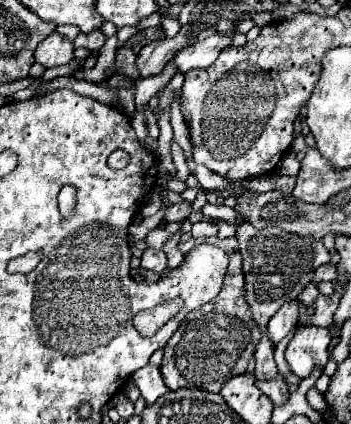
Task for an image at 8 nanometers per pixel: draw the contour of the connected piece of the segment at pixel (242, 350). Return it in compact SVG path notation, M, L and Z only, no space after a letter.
M216 238L214 244L218 244L230 256L226 282L222 292L204 308L190 312L186 320L178 326L178 330L172 334L172 338L166 342L160 372L170 390L202 388L208 392L220 392L226 380L246 372L248 360L252 358L256 344L262 338L258 326L250 316L250 308L244 300L246 288L244 288L242 258L234 238L230 240Z

